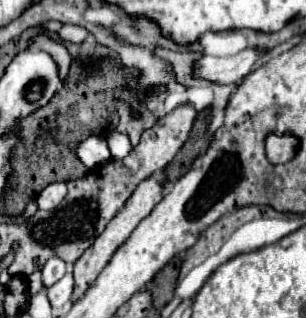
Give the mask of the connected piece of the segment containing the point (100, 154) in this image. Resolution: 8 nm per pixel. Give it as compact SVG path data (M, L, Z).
M89 136L85 138L79 146L77 146L77 156L79 160L89 168L97 168L99 164L105 164L109 162L111 154L109 154L109 146L105 142L105 138L101 136Z

